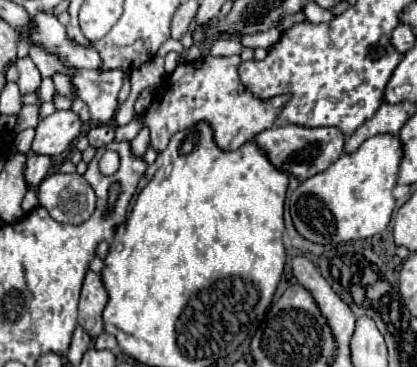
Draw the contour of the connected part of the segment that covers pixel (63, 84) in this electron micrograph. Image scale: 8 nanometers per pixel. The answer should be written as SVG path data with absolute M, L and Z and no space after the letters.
M57 72L57 74L51 76L51 80L53 80L53 86L55 86L55 94L59 94L59 96L67 96L67 98L71 98L71 100L77 96L77 90L75 90L75 86L71 84L69 76Z

